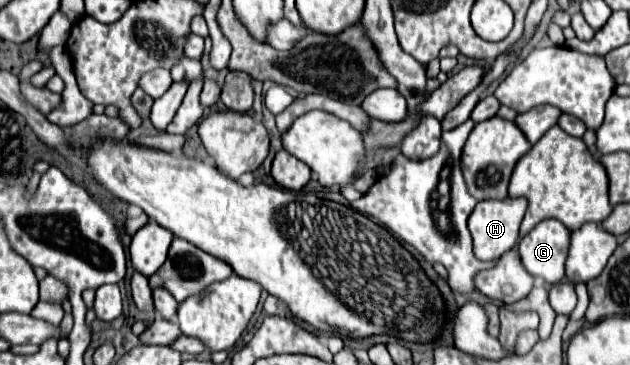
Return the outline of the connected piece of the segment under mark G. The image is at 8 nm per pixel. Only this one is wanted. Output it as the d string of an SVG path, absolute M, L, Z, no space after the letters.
M542 220L520 240L520 258L532 276L540 276L550 284L564 278L570 230L558 220Z

